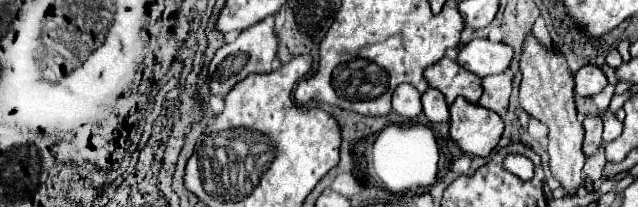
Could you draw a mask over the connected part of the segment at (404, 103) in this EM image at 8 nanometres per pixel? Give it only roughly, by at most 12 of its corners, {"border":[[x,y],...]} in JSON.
{"border":[[399,85],[393,111],[415,119],[423,111],[421,93],[413,85]]}

